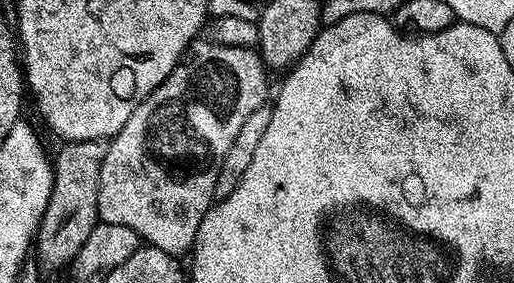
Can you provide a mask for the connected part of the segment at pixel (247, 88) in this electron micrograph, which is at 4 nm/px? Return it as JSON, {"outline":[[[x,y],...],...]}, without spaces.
{"outline":[[[198,42],[197,52],[195,47],[127,117],[127,125],[108,140],[107,157],[103,157],[103,169],[99,169],[98,220],[127,225],[148,246],[174,257],[192,252],[199,225],[203,225],[203,217],[215,202],[215,177],[219,177],[219,165],[223,165],[231,141],[235,141],[247,116],[257,107],[266,106],[271,95],[270,72],[254,48],[204,42]]]}

